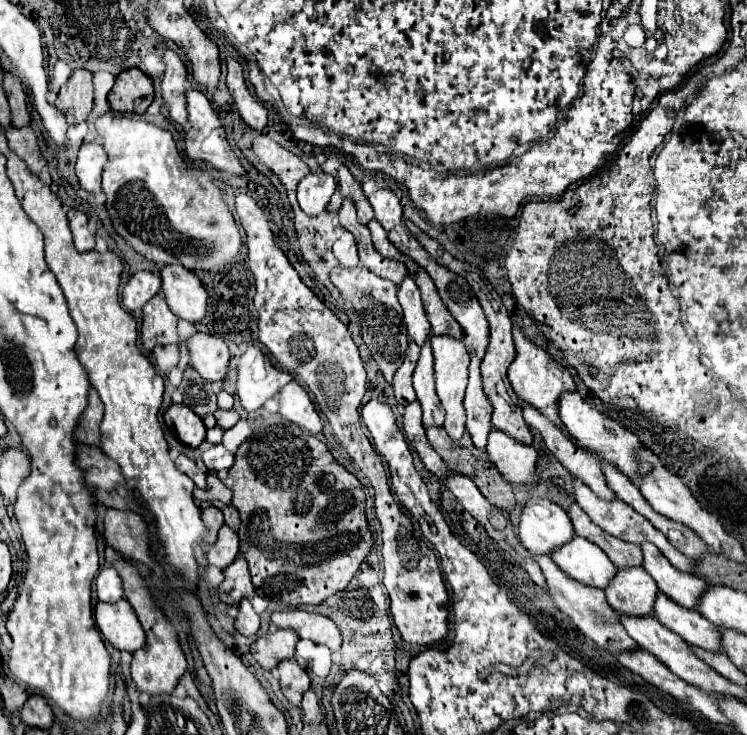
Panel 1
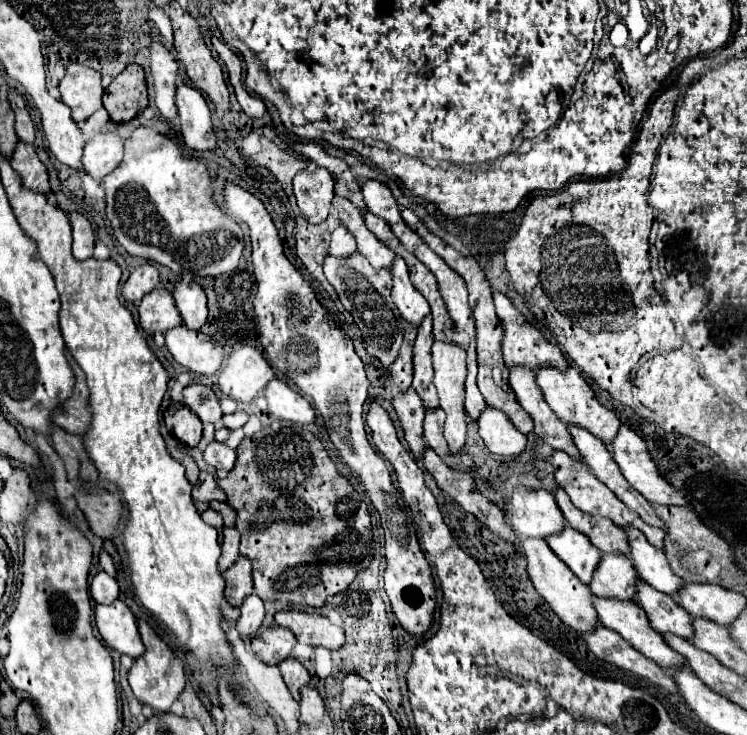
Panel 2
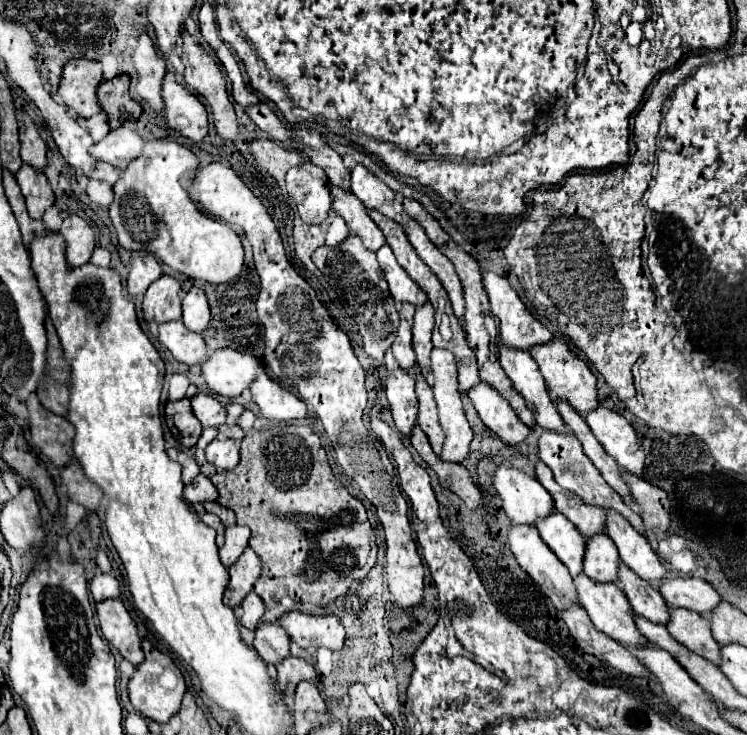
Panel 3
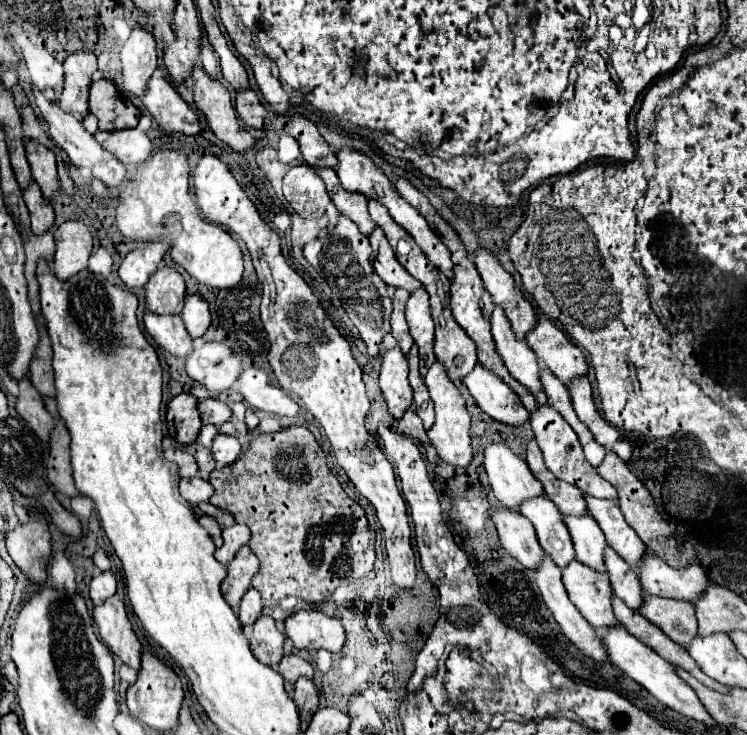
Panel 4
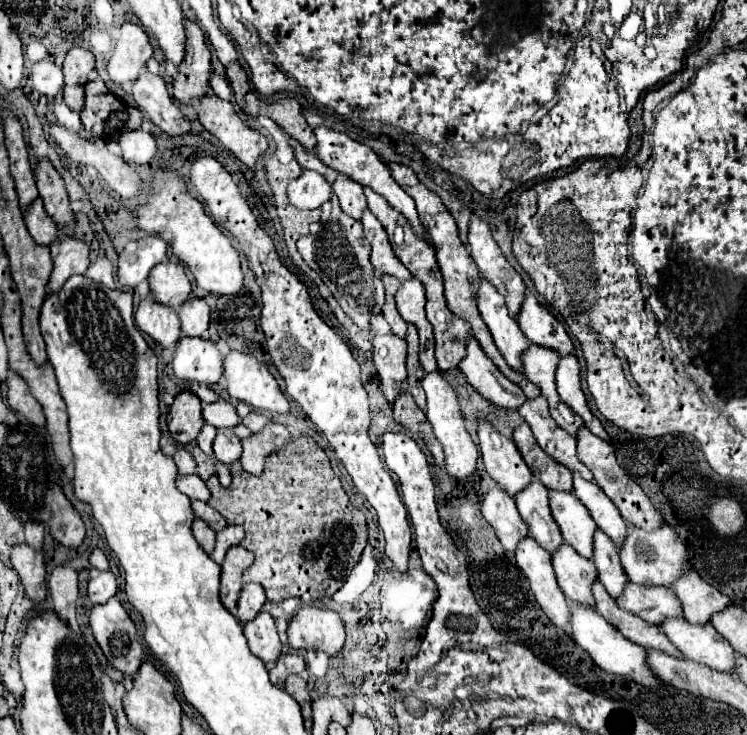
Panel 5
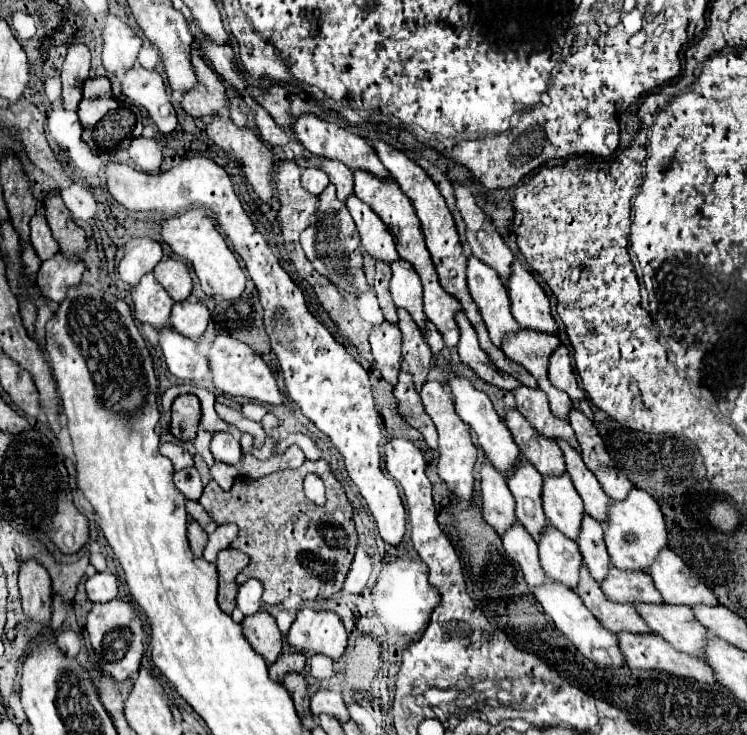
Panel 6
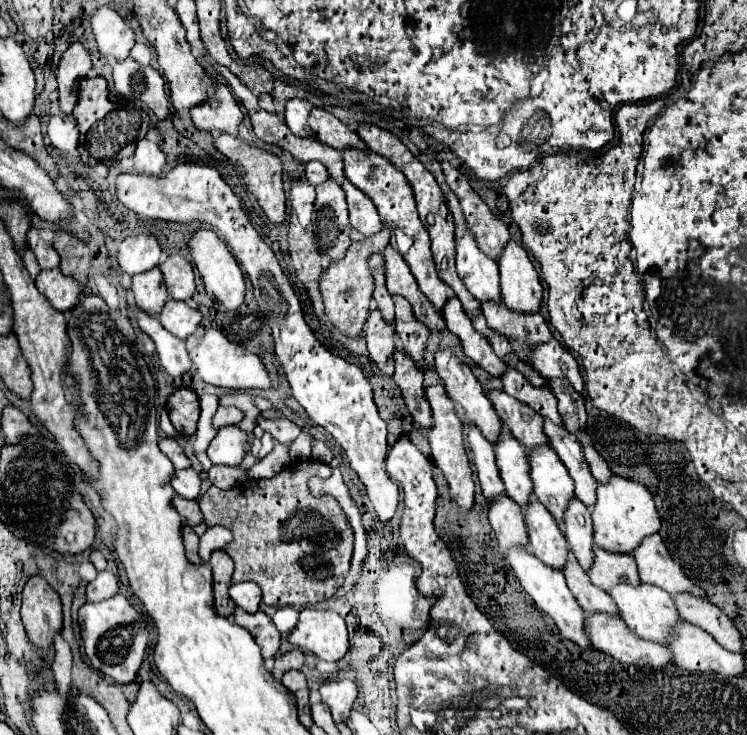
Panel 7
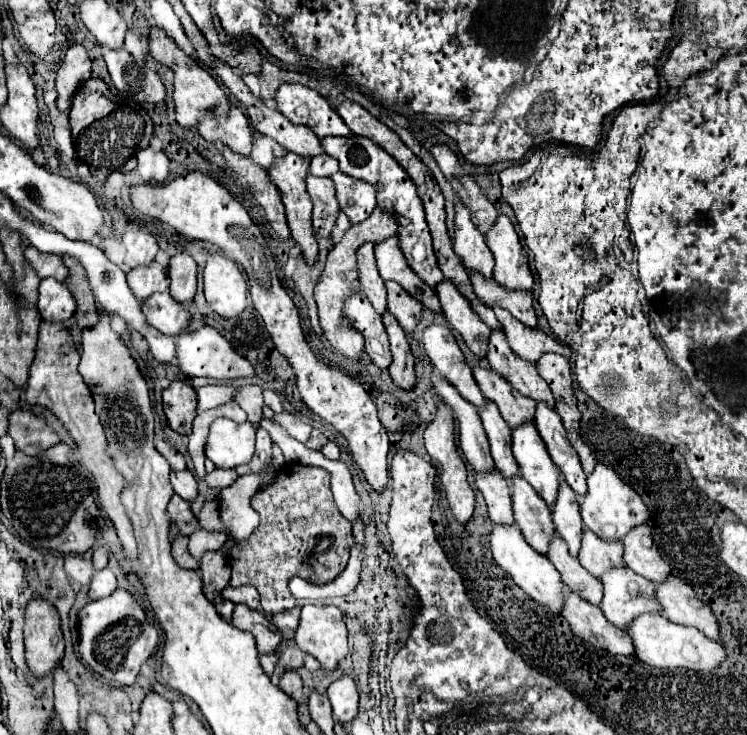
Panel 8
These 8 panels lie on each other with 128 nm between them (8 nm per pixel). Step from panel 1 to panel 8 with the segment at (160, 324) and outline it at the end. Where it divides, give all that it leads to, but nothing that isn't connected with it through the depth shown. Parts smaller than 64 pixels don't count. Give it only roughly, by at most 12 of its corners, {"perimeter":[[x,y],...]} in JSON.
{"perimeter":[[176,254],[168,264],[170,296],[184,304],[196,294],[196,262]]}

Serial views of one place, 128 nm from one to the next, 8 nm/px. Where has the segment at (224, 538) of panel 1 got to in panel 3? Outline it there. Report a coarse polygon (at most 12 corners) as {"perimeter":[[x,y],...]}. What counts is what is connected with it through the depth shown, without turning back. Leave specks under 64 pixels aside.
{"perimeter":[[246,526],[226,528],[220,560],[226,568],[242,556],[248,546]]}

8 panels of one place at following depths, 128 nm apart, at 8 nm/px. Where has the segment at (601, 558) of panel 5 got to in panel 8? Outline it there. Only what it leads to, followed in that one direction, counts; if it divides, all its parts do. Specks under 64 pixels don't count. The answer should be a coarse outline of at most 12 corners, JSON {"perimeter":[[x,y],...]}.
{"perimeter":[[560,484],[552,506],[556,532],[578,556],[584,522],[578,496]]}

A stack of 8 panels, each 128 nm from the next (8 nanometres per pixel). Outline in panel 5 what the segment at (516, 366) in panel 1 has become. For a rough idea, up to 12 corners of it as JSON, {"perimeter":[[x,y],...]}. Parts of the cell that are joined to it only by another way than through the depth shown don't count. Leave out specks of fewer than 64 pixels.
{"perimeter":[[472,216],[470,256],[480,274],[520,314],[526,286],[502,256],[490,228]]}

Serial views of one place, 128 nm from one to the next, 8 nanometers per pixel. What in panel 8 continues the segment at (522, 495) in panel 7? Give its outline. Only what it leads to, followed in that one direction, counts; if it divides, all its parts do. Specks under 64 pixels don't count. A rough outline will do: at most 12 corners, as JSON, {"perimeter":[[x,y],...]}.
{"perimeter":[[486,402],[478,414],[490,440],[496,470],[516,476],[512,430],[496,404]]}

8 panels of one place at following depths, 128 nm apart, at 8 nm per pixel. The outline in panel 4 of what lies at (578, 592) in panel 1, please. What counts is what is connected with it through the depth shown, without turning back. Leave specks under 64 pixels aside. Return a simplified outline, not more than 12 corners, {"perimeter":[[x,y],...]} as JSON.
{"perimeter":[[496,508],[494,524],[502,546],[536,570],[544,550],[526,516]]}

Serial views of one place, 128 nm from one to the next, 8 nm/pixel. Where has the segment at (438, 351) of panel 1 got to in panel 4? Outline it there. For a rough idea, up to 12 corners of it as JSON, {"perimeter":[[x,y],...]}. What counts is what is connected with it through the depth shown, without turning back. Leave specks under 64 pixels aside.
{"perimeter":[[444,364],[424,382],[436,406],[428,430],[438,456],[456,468],[472,460],[470,414]]}

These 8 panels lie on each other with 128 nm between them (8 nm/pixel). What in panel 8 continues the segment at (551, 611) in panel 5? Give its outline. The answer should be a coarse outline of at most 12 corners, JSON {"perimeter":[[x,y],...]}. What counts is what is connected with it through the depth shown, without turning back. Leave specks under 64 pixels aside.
{"perimeter":[[500,472],[474,474],[490,520],[512,526],[508,480]]}

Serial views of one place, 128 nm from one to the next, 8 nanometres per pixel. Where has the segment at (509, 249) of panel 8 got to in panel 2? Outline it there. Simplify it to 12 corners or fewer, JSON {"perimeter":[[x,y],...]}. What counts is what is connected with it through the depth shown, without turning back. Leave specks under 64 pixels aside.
{"perimeter":[[544,368],[536,382],[566,426],[610,444],[620,428],[580,370]]}

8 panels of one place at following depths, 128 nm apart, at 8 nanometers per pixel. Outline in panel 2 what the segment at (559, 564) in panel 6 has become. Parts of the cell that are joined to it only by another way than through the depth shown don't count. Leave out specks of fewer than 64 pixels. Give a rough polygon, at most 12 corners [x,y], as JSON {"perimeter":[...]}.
{"perimeter":[[594,596],[606,628],[662,668],[684,658],[664,644],[638,604]]}

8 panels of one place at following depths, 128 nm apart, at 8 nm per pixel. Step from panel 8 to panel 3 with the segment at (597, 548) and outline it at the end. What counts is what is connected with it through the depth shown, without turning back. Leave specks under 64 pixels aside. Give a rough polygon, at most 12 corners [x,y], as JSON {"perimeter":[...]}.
{"perimeter":[[670,610],[668,632],[706,660],[720,664],[710,620]]}

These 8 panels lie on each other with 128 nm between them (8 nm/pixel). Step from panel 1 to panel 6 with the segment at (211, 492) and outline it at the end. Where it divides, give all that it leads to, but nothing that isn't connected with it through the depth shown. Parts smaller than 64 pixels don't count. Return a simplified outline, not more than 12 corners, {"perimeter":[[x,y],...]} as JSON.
{"perimeter":[[196,468],[176,472],[174,484],[188,500],[198,500],[204,486]]}

